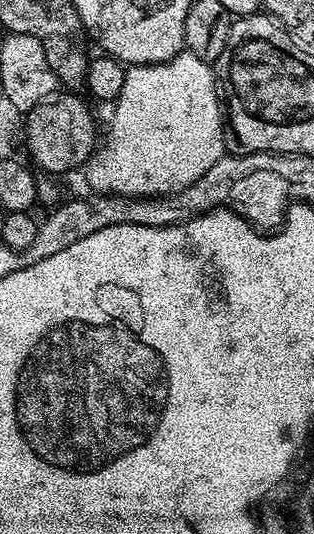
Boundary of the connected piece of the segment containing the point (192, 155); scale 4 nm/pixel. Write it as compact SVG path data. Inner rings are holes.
M188 51L178 53L161 65L126 68L123 91L117 96L112 109L113 122L109 125L109 135L106 139L104 136L103 148L89 158L84 170L94 194L158 199L164 198L164 193L177 195L211 171L214 163L226 152L227 129L223 124L223 106L217 99L210 62L201 61Z

